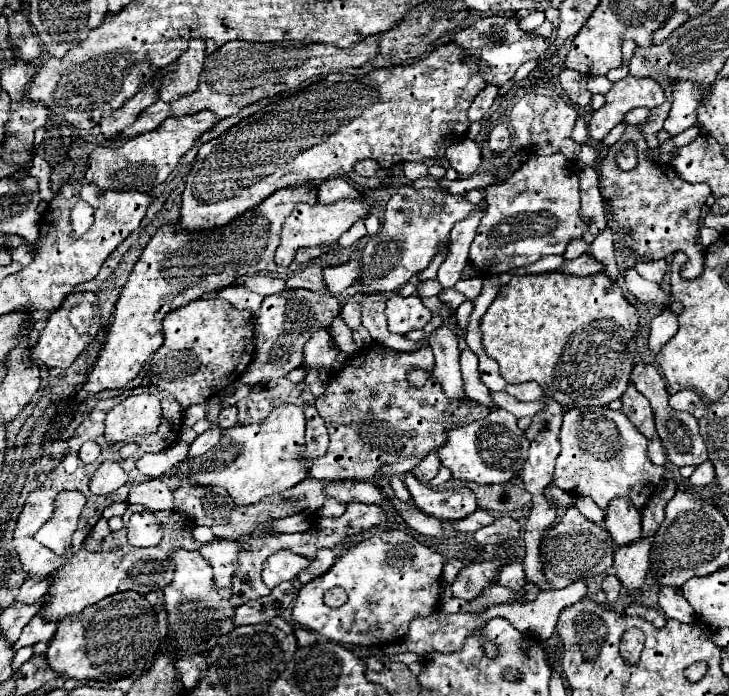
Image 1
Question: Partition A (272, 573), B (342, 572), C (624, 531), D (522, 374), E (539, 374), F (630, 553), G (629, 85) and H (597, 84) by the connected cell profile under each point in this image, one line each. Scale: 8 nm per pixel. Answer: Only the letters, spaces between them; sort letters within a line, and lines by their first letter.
A
B
C
D E
F
G
H

